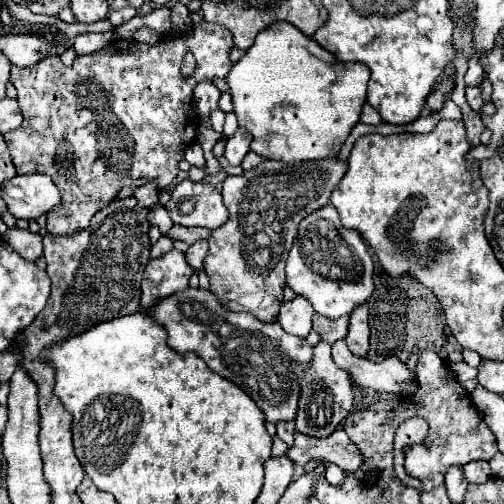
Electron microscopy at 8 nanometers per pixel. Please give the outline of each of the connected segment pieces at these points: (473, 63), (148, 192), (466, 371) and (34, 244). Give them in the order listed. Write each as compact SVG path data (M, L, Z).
M475 53L468 61L468 70L464 76L467 86L480 85L484 76L483 68L479 62L479 53Z
M147 181L145 185L139 187L139 191L135 191L135 197L139 203L143 203L143 207L151 207L155 203L159 203L159 187L155 181Z
M465 361L451 365L451 369L453 369L453 373L457 375L457 379L473 379L473 375L477 375L477 369L469 367Z
M9 229L5 233L5 241L25 259L35 261L37 257L43 255L43 243L41 243L41 235L39 233L31 233L29 229Z

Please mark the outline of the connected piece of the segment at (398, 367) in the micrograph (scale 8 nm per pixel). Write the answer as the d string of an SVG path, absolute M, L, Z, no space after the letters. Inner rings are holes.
M337 341L331 345L331 355L337 367L345 369L351 375L351 381L355 387L371 387L379 393L395 393L399 397L411 395L417 391L415 375L397 357L387 357L379 363L373 363L369 359L359 359L351 355L345 341Z

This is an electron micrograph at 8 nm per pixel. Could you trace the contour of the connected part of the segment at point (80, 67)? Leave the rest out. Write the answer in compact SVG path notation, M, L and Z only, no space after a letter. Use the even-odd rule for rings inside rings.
M201 23L199 27L195 27L191 33L185 33L185 35L177 35L175 37L163 37L161 43L157 45L147 45L147 43L137 43L135 39L115 39L111 43L111 55L109 55L109 49L103 49L103 51L97 51L97 53L91 53L91 55L77 55L73 65L63 65L63 61L53 55L53 57L45 57L41 59L39 63L31 65L31 67L17 67L17 65L11 65L11 83L15 85L17 89L17 101L19 101L19 107L21 107L21 113L23 113L23 123L19 129L11 131L11 133L5 133L5 141L9 145L9 151L11 151L11 159L15 163L15 169L17 169L17 175L25 175L25 173L45 173L53 179L53 183L59 187L61 191L61 205L57 205L55 209L51 209L47 213L47 231L51 235L73 235L77 231L83 231L87 229L91 217L103 209L123 187L127 185L141 185L141 181L147 181L147 179L159 179L159 187L165 189L167 185L173 183L173 179L177 177L177 163L183 159L183 151L185 147L195 141L195 135L197 135L197 127L199 127L199 119L195 115L195 109L191 107L191 95L193 95L193 87L195 83L199 83L199 79L215 79L215 77L225 77L227 71L231 69L231 61L229 61L229 51L233 47L233 37L231 33L221 27L221 25L215 25L215 23ZM191 49L191 53L195 53L195 59L197 59L197 71L191 75L191 77L183 77L181 75L181 67L183 67L183 59L185 59L185 53Z

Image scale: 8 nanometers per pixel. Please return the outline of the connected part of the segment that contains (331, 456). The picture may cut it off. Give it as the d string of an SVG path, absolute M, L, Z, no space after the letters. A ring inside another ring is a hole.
M337 429L327 439L295 433L295 445L287 451L287 457L299 467L305 467L311 459L327 459L329 463L335 463L343 471L351 473L359 471L363 465L363 455L357 449L353 451L353 443L343 429Z

